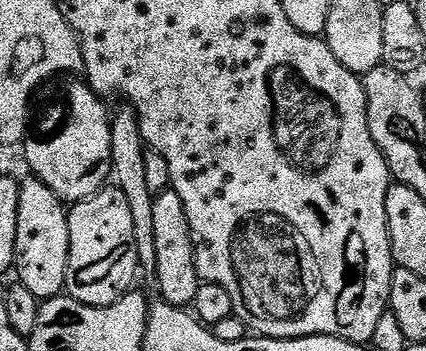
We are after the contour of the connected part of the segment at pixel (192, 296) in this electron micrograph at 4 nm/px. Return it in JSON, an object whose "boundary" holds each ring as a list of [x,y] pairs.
{"boundary":[[[174,191],[160,193],[153,203],[153,243],[157,243],[157,259],[153,276],[159,280],[159,294],[168,305],[178,309],[194,306],[200,287],[199,272],[195,266],[195,244],[191,238],[185,203]]]}

